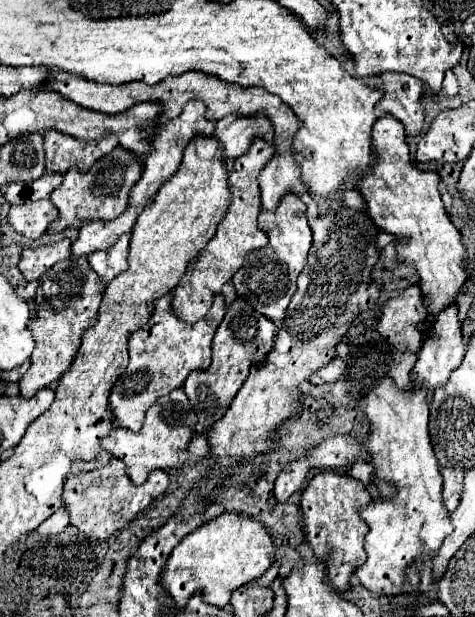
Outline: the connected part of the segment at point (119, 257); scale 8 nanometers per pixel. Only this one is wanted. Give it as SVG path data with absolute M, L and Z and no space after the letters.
M120 236L120 240L114 244L112 250L94 252L92 256L88 256L88 264L98 274L102 286L108 286L120 272L128 270L126 264L128 244L130 244L130 236Z

